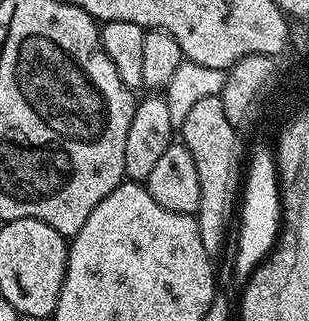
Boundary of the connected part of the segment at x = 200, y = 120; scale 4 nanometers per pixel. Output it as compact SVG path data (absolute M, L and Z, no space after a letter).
M221 96L199 99L188 111L184 123L180 126L181 144L192 151L196 162L196 171L200 175L200 207L197 211L200 239L204 242L204 251L218 255L226 241L226 228L236 217L236 202L240 197L240 169L238 173L238 136L224 115L224 103Z

